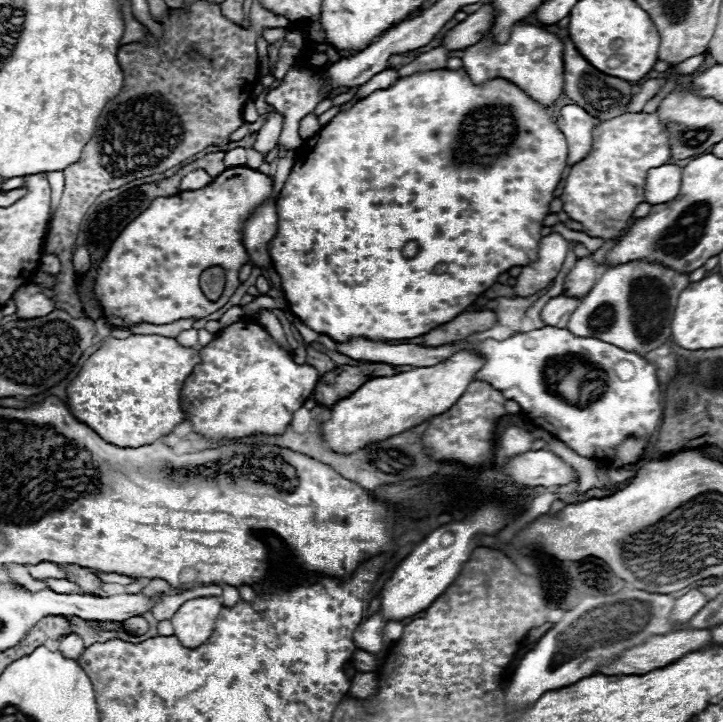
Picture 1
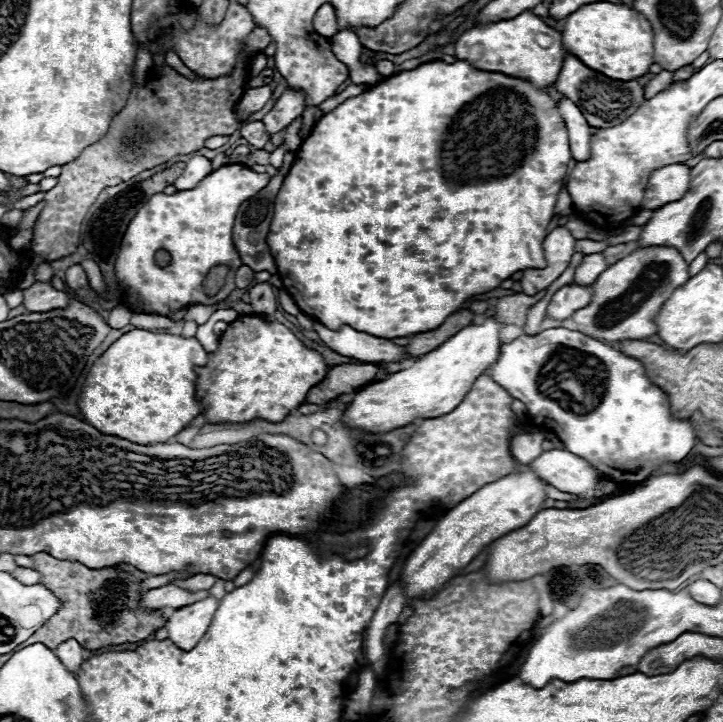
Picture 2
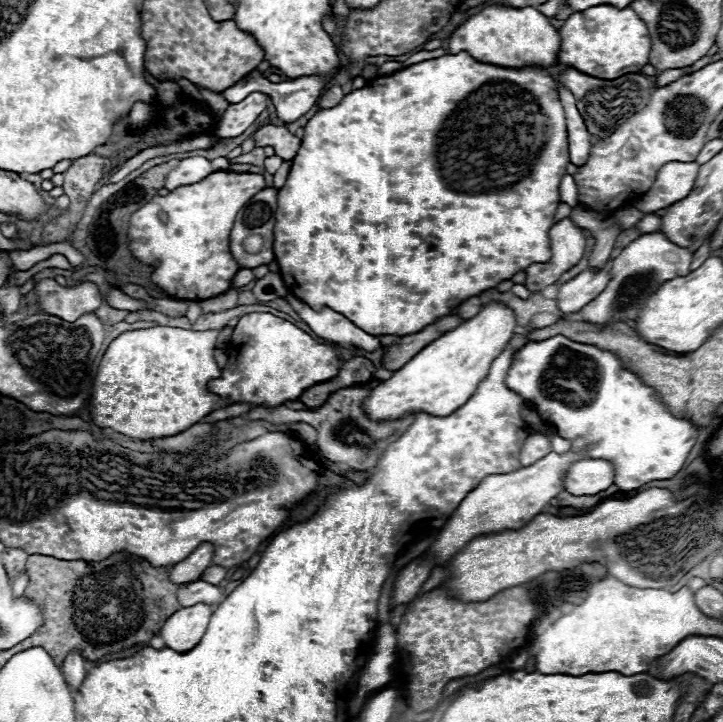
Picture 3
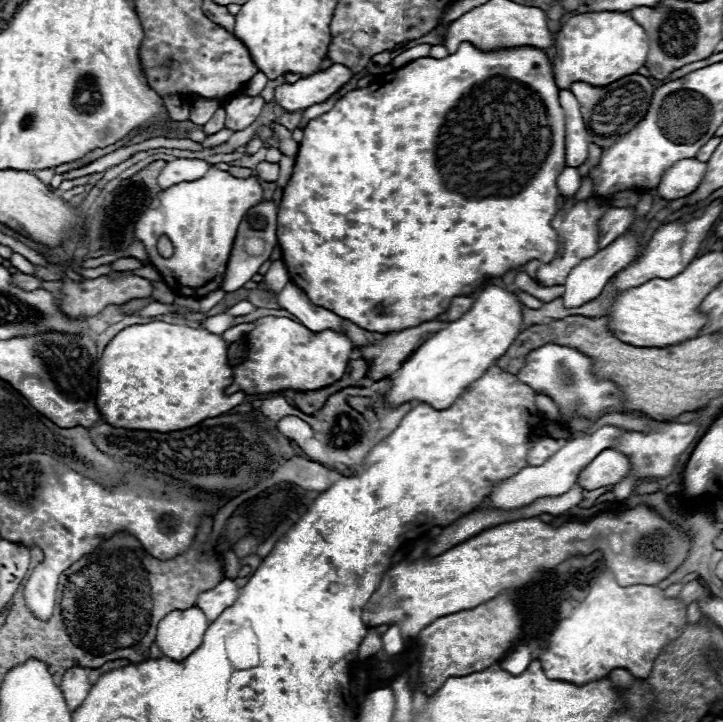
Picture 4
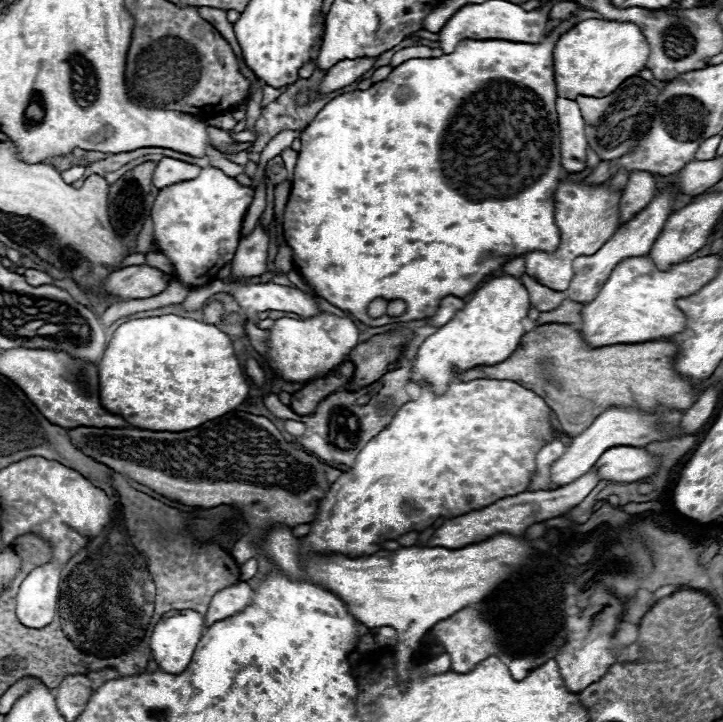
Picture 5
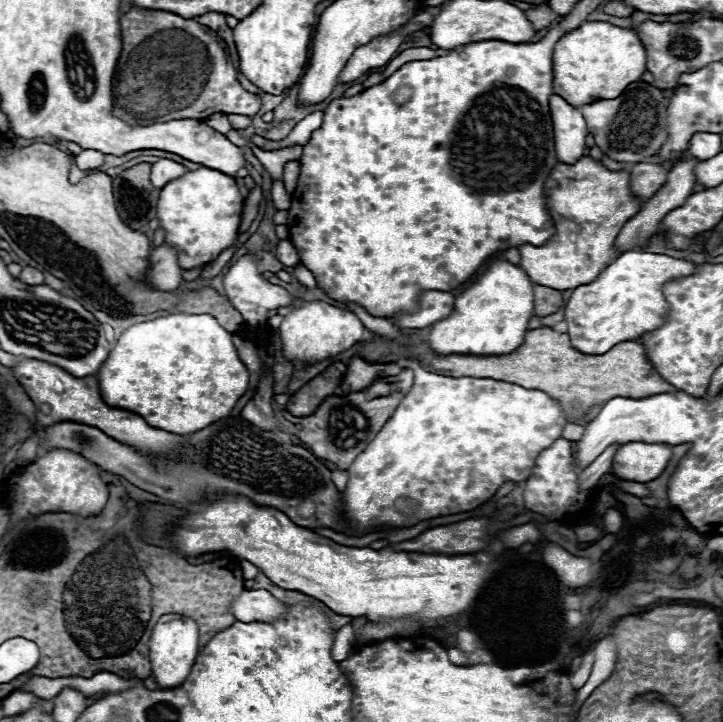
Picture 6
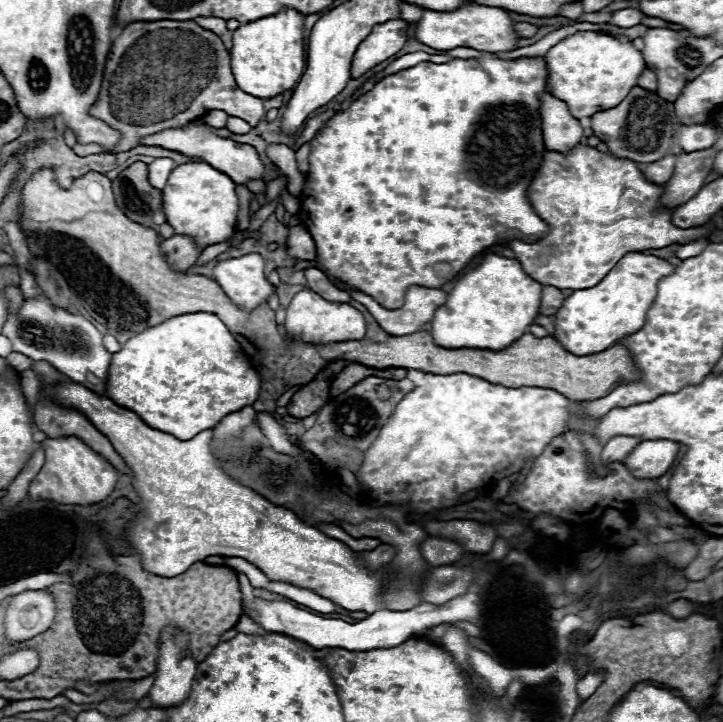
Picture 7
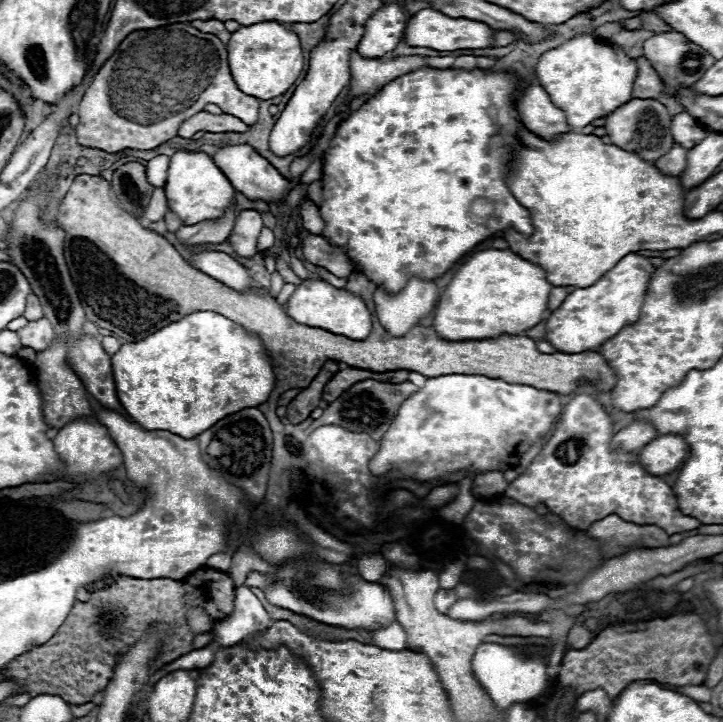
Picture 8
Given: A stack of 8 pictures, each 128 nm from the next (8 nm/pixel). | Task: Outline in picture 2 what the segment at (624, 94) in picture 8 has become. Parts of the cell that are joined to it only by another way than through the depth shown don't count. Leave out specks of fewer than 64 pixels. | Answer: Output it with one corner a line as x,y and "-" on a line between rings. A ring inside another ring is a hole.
594,2
584,4
566,18
562,42
568,54
582,60
588,68
598,70
614,80
636,80
648,74
654,64
654,32
650,22
626,4

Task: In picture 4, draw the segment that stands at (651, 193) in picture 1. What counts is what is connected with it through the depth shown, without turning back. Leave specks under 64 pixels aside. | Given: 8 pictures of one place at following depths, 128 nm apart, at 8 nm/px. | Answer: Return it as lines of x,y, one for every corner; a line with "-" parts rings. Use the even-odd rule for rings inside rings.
696,158
678,160
674,166
670,166
664,172
656,190
660,198
666,198
666,200
684,198
698,188
700,180
704,178
704,172
706,172
706,162
700,162

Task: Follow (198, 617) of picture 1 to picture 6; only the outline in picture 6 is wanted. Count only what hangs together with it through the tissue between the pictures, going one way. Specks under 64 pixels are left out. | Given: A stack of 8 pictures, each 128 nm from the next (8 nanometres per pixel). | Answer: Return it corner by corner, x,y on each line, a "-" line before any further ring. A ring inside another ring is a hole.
162,616
154,626
150,636
150,660
152,660
152,674
160,688
176,688
180,686
196,660
198,654
198,624
188,616
178,616
170,620
170,616

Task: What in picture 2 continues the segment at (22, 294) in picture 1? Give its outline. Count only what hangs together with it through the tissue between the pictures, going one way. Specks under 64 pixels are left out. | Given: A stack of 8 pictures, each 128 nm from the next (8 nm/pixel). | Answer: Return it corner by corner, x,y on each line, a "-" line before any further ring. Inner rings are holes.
34,282
30,288
22,292
24,292
24,306
28,312
50,312
54,308
68,306
68,296
44,282

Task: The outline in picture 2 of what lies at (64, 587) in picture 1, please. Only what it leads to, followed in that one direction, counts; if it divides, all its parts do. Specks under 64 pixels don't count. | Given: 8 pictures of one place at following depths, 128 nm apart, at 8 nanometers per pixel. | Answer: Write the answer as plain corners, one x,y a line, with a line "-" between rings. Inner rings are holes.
20,568
16,574
14,574
22,584
36,584
42,576
36,572
36,570
32,570
32,568

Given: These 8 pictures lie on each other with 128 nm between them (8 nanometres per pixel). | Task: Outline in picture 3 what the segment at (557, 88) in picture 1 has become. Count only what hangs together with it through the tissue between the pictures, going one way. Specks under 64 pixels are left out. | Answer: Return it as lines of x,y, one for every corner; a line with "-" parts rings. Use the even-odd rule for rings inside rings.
486,6
478,14
470,16
460,28
450,36
450,54
468,52
472,58
484,64
494,64
502,68
550,68
558,64
560,36
550,20
536,8
504,8

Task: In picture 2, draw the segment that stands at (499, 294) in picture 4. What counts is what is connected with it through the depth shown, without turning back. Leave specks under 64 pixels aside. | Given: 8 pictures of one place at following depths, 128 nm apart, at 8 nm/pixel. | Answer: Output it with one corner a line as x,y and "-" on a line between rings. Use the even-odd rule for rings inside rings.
486,318
482,324
470,324
436,350
420,356
410,368
390,374
382,382
364,386
344,410
344,424
348,424
348,428
364,428
364,432
392,432
392,428
412,424
416,418
452,412
470,392
474,380
498,360
502,344
498,328
500,322
494,318

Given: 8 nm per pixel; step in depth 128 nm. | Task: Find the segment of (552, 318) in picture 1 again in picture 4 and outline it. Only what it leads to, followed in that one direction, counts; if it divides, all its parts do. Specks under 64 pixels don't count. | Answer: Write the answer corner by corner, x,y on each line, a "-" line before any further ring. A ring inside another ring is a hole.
622,234
622,236
620,236
618,240
614,240
608,248
596,252
592,258
586,258
586,260
582,260
578,266
574,266
574,270
568,274
566,284
564,284
564,286
566,286
566,292
564,292
564,296
562,296
564,306
566,306
566,308
578,308
578,306
582,306
582,304
594,300
596,296
600,296
600,292
604,290
604,286
608,284
608,280
610,280
616,272
624,270
624,268
638,256
640,248
642,248
642,246
640,246
640,240
638,240
634,234

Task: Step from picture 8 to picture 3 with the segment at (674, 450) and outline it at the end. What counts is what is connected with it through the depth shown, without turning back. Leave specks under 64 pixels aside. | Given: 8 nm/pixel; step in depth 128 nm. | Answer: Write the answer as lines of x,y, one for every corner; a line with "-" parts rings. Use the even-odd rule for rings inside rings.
576,460
568,466
564,474
564,490
574,496
592,496
614,482
614,468
606,460

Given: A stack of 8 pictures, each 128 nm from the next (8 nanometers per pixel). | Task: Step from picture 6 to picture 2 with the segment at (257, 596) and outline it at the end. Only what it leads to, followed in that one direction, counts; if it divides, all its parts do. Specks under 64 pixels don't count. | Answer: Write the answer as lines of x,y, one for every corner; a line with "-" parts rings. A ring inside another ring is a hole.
160,586
160,588
152,588
148,592
144,592
140,596
140,608
144,610
160,610
166,606
172,608
182,608
184,604
194,604
196,600
208,596
206,592
186,592
178,586

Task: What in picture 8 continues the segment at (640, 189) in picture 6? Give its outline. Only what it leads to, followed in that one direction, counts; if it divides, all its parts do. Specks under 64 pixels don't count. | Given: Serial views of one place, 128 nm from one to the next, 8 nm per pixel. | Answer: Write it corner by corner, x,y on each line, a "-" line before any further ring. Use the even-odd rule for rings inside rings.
676,144
668,154
664,154
662,158
658,158
654,162
654,166
658,170
662,170
662,174
680,176
680,172
686,168
686,154
688,154
688,150
684,150
682,146

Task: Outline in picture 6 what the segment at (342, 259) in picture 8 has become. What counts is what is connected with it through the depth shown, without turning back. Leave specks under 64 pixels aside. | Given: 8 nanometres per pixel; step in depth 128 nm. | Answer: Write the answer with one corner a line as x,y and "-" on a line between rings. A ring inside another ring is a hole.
280,240
276,246
276,258
284,264
284,266
296,266
300,262
300,256
294,248
294,244
290,240

